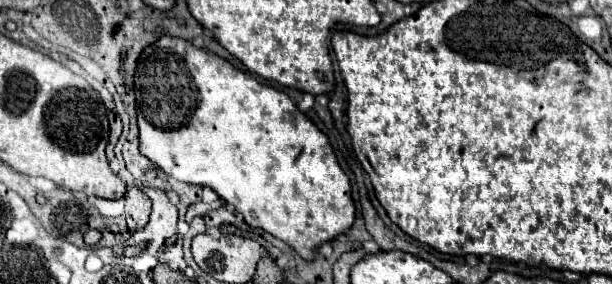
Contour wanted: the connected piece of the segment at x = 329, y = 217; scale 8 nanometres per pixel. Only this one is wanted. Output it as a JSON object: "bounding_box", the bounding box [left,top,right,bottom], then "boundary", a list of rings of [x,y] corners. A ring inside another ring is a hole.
{"bounding_box":[135,36,355,260],"boundary":[[[163,36],[161,40],[157,40],[157,44],[151,44],[149,48],[145,48],[145,54],[141,54],[141,60],[137,64],[135,82],[139,82],[139,84],[135,84],[135,94],[137,94],[137,120],[139,120],[139,132],[141,132],[139,134],[141,154],[147,156],[153,164],[157,164],[165,174],[173,176],[179,182],[213,188],[227,204],[231,204],[243,216],[243,220],[249,226],[261,228],[261,230],[273,234],[275,238],[283,240],[305,260],[313,260],[317,248],[323,242],[335,240],[339,234],[345,234],[353,226],[355,204],[353,204],[353,198],[351,198],[349,176],[339,166],[339,162],[335,158],[335,152],[329,144],[329,138],[303,112],[299,112],[299,108],[291,102],[291,98],[285,92],[279,92],[279,90],[275,90],[267,84],[261,84],[253,76],[249,78],[245,72],[235,68],[231,62],[223,60],[221,56],[217,56],[213,52],[195,48],[189,40],[171,38],[171,36]]]}

